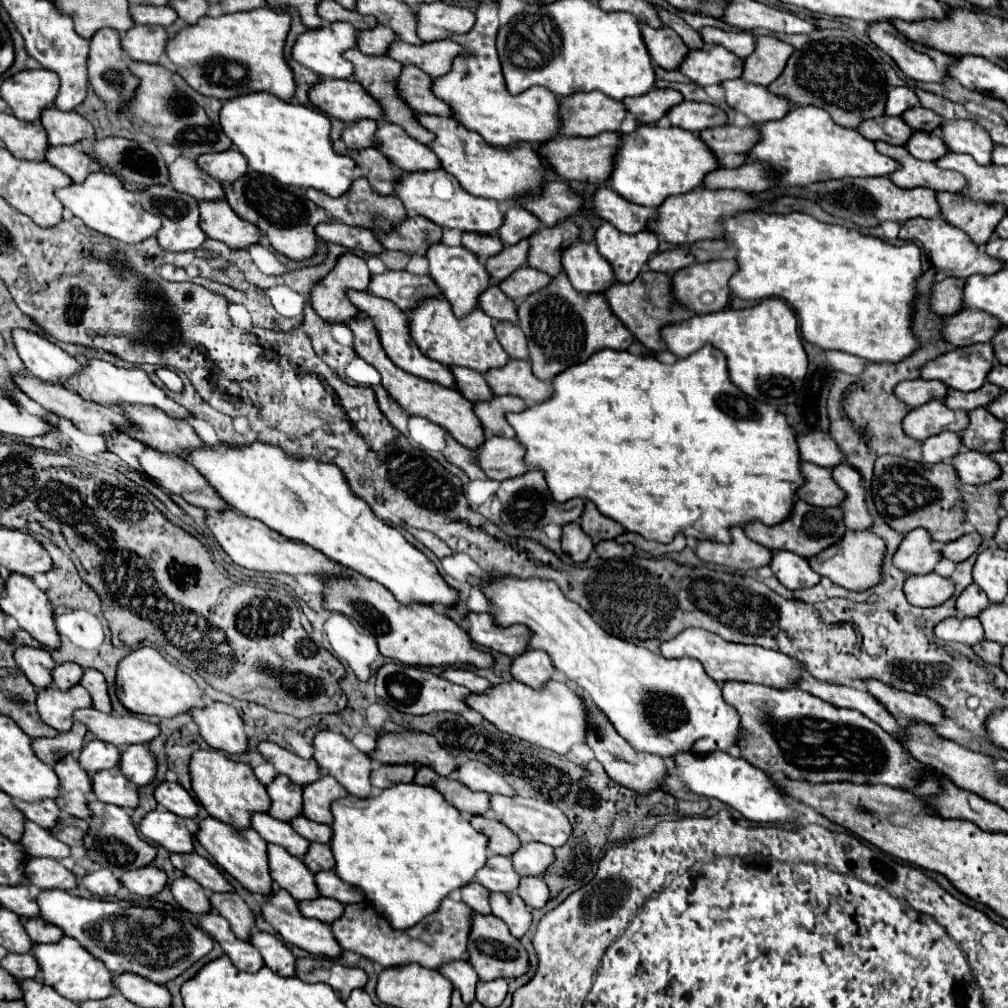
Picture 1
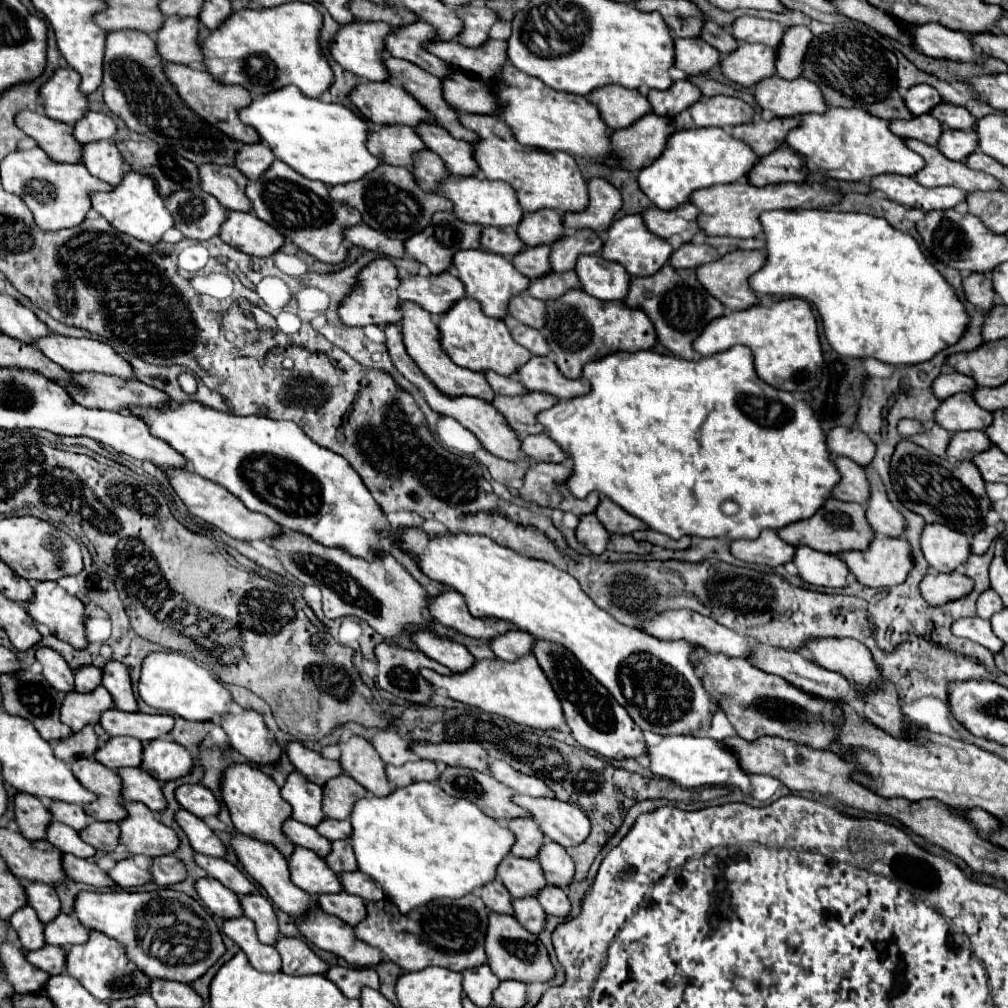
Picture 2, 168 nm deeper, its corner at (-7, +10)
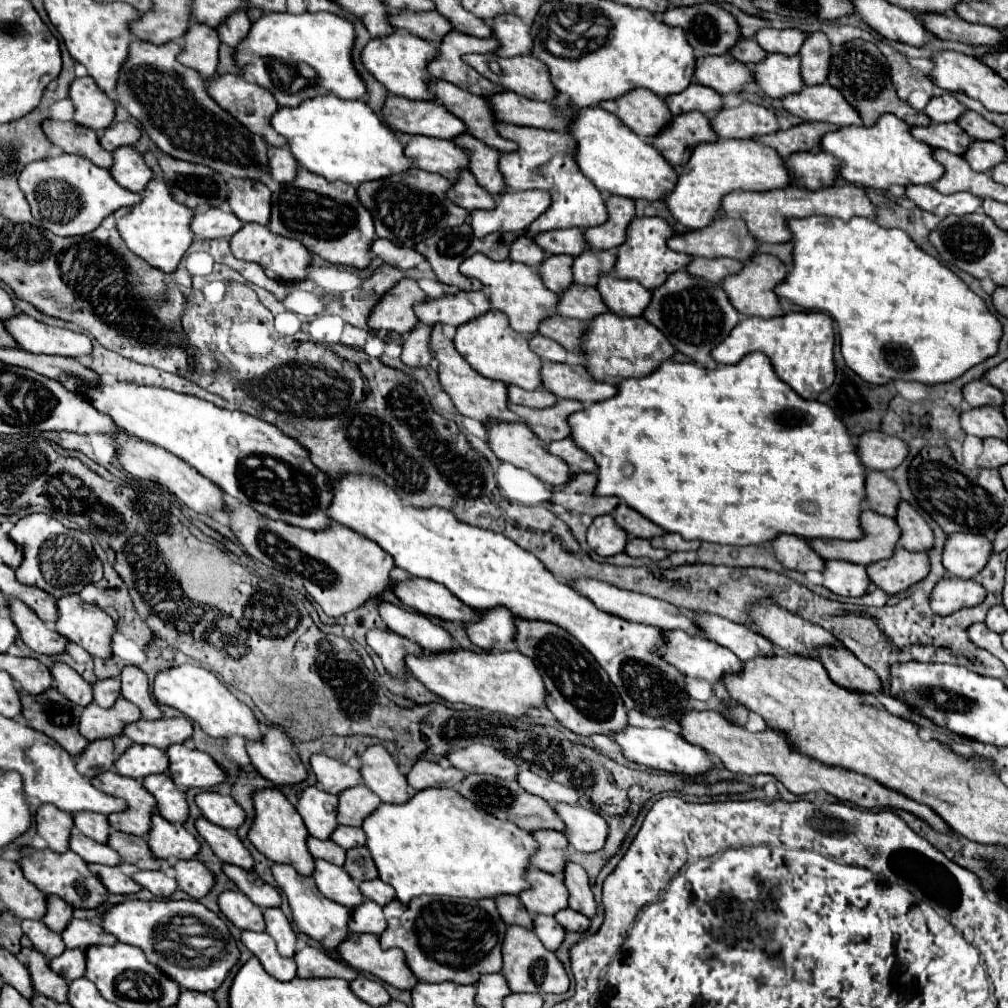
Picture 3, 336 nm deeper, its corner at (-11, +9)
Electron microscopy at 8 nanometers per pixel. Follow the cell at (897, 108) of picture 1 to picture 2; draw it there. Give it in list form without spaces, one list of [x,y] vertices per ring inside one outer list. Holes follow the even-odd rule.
[[[919,84],[919,86],[913,86],[911,90],[905,92],[905,104],[907,108],[915,114],[915,116],[921,116],[921,114],[927,114],[931,112],[937,104],[943,102],[941,94],[933,88],[933,86],[927,86],[927,84]]]

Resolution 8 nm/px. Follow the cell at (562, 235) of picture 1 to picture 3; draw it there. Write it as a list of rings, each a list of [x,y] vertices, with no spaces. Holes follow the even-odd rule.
[[[585,249],[573,259],[573,279],[581,285],[597,285],[601,273],[609,273],[615,265],[615,255],[611,251]]]

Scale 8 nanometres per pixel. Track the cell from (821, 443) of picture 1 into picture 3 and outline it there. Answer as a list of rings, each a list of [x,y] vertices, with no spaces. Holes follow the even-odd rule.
[[[867,431],[857,437],[857,455],[867,469],[891,471],[907,455],[907,445],[881,431]]]

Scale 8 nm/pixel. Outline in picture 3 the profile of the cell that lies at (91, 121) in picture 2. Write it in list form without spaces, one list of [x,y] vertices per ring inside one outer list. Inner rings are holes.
[[[123,121],[123,123],[113,123],[99,135],[99,143],[103,145],[105,151],[113,151],[123,145],[133,145],[139,139],[141,131],[137,125]]]

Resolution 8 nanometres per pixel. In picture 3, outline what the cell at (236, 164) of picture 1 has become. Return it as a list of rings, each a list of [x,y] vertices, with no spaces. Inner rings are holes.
[[[269,147],[267,151],[269,155],[269,173],[271,179],[279,181],[279,183],[289,183],[295,179],[295,173],[299,169],[299,163],[295,161],[295,157],[289,153],[287,147]]]

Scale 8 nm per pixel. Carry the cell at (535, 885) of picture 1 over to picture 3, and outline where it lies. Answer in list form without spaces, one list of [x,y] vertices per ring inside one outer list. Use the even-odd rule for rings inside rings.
[[[565,907],[563,911],[559,911],[557,915],[555,915],[555,921],[559,921],[565,929],[569,929],[569,931],[583,931],[583,929],[587,929],[589,927],[589,919],[587,917],[583,917],[583,915],[579,915],[577,911],[573,911],[571,907]]]

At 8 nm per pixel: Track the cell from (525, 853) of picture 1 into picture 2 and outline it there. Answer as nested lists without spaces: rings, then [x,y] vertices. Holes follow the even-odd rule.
[[[547,840],[543,844],[543,850],[539,852],[537,860],[543,866],[547,884],[557,886],[557,888],[561,888],[561,890],[567,892],[569,884],[573,880],[573,874],[575,874],[575,864],[569,858],[567,850],[563,846],[559,846],[557,842]]]

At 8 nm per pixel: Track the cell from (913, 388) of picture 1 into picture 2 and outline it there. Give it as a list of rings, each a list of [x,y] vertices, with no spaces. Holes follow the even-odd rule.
[[[949,372],[949,374],[941,374],[937,380],[935,380],[935,396],[945,400],[953,394],[959,394],[959,392],[975,392],[977,390],[977,382],[965,374],[959,374],[959,372]]]

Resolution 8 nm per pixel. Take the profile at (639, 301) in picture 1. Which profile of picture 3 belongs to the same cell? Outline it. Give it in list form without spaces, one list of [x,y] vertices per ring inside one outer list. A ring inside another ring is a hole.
[[[687,271],[671,273],[667,277],[667,283],[663,283],[663,287],[651,291],[651,303],[647,305],[647,311],[643,311],[643,317],[655,327],[659,327],[659,331],[663,331],[663,335],[671,341],[671,345],[677,351],[685,353],[695,363],[707,369],[713,369],[717,365],[711,359],[709,351],[719,341],[723,341],[731,331],[731,327],[735,327],[739,321],[739,313],[735,311],[735,307],[731,307],[721,285],[707,283],[705,279],[689,275]]]

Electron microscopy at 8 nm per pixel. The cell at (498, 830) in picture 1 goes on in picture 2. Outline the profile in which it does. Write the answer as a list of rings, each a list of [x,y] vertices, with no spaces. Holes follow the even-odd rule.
[[[515,818],[509,822],[509,830],[515,832],[515,846],[513,846],[513,856],[517,858],[537,858],[539,848],[545,842],[545,834],[537,826],[533,818]]]

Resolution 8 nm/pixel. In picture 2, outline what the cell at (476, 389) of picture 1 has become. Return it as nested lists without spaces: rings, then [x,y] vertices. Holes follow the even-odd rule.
[[[485,372],[487,382],[491,384],[491,388],[495,390],[495,394],[503,394],[503,396],[521,396],[527,394],[529,390],[517,380],[517,378],[507,378],[501,374],[493,374],[493,372]]]

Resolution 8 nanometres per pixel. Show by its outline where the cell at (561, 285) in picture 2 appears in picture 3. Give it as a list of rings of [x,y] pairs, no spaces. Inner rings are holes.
[[[573,283],[569,289],[559,293],[557,313],[563,317],[589,321],[591,317],[605,313],[605,311],[607,311],[607,307],[595,287]]]

